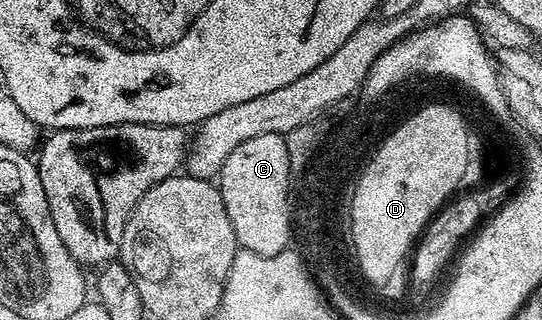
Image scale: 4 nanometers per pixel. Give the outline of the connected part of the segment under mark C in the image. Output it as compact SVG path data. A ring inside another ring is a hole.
M280 134L252 136L252 140L244 140L244 144L240 144L240 148L236 148L232 156L228 156L228 160L224 160L222 170L216 176L216 185L224 200L228 220L232 220L232 228L241 249L251 250L265 258L276 256L287 249L291 243L289 240L292 227L285 213L285 197L290 191L291 179L286 139Z

